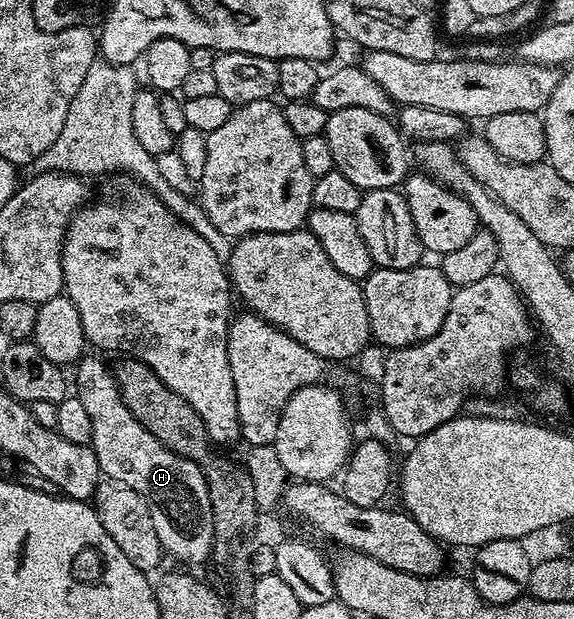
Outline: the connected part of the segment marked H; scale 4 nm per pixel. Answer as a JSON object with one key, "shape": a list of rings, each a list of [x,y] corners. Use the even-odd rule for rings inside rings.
{"shape":[[[85,355],[75,365],[74,395],[82,401],[90,414],[90,423],[94,425],[90,446],[98,458],[101,473],[109,481],[122,484],[146,498],[158,539],[169,557],[172,555],[184,564],[207,561],[214,542],[214,514],[204,469],[162,446],[162,442],[126,410],[113,369],[109,365],[107,368],[99,360],[101,357],[96,356]]]}

